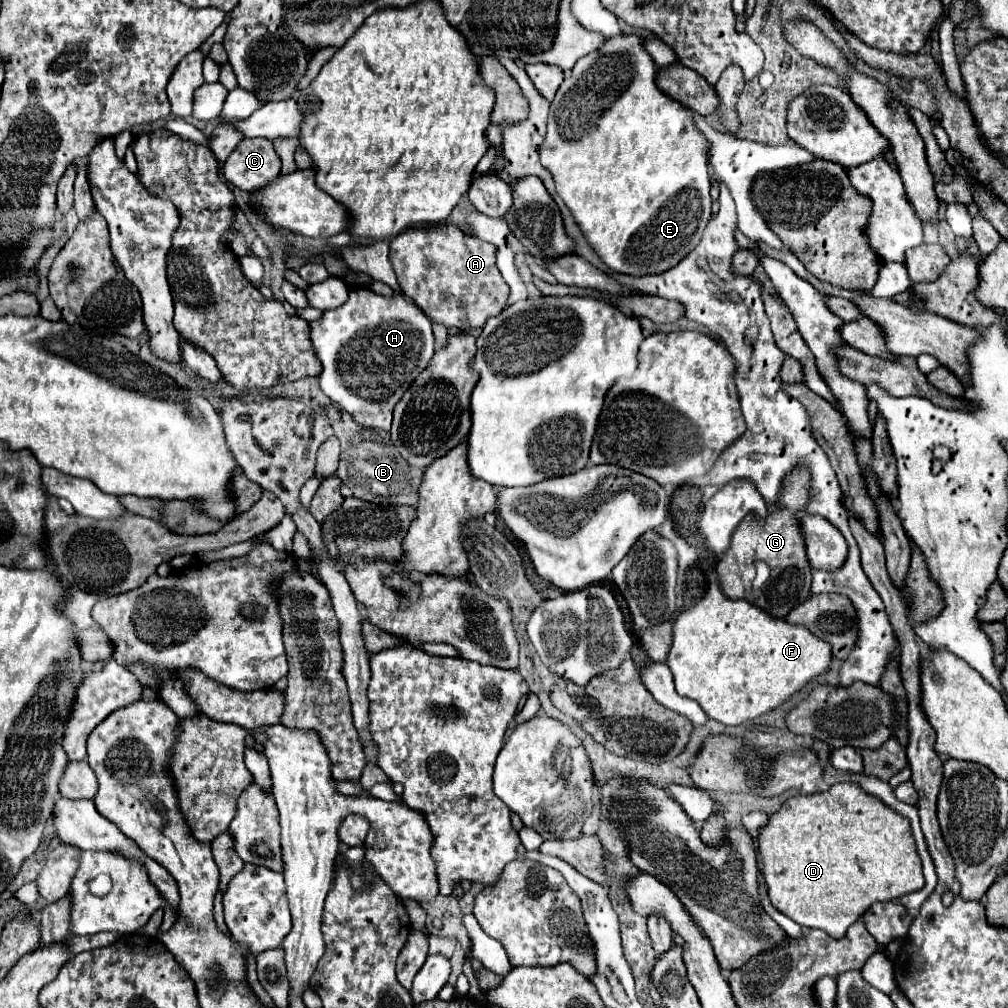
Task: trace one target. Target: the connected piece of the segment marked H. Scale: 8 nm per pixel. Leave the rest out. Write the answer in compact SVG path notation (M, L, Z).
M352 287L350 297L342 307L326 311L318 321L310 321L310 341L322 363L322 373L318 375L320 389L344 411L348 411L358 425L384 431L390 431L394 405L402 399L402 393L428 365L434 353L432 323L416 303L406 299L402 293L382 297L366 287Z

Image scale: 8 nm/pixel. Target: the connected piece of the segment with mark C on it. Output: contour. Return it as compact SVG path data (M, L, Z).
M242 139L222 167L224 179L242 191L254 191L280 175L280 157L270 139Z

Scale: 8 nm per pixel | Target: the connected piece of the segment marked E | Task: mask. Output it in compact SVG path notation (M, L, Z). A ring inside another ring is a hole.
M620 35L620 37L608 39L598 51L582 57L582 61L578 61L574 65L572 75L568 79L564 79L564 83L560 85L554 101L550 103L548 135L540 147L540 163L550 171L554 185L556 185L556 193L562 197L562 201L570 209L576 225L580 227L580 231L586 237L592 251L612 271L624 273L624 275L634 275L634 277L664 273L666 269L672 269L674 265L678 265L700 243L702 231L704 231L706 223L710 221L710 207L712 207L710 179L708 179L708 155L706 155L710 145L704 139L704 135L696 129L692 115L678 101L662 97L662 91L654 83L656 73L658 73L658 67L652 61L652 57L642 49L642 39L638 35Z

